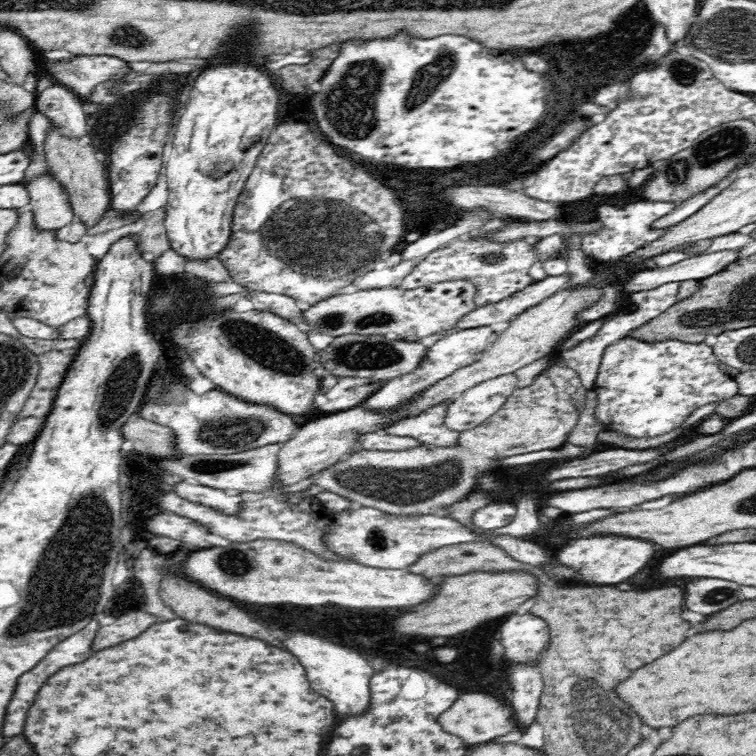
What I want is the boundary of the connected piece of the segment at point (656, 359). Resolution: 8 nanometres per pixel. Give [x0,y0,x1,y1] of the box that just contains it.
[594,337,739,438]

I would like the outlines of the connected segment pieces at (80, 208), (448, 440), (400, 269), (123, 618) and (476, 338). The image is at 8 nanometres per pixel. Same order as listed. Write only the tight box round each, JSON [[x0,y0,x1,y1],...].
[[44,126,110,226],[384,400,460,448],[349,259,422,290],[92,610,158,651],[361,326,495,411]]

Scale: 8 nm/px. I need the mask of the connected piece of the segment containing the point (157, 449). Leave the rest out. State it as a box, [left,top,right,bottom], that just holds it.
[121,418,182,458]

